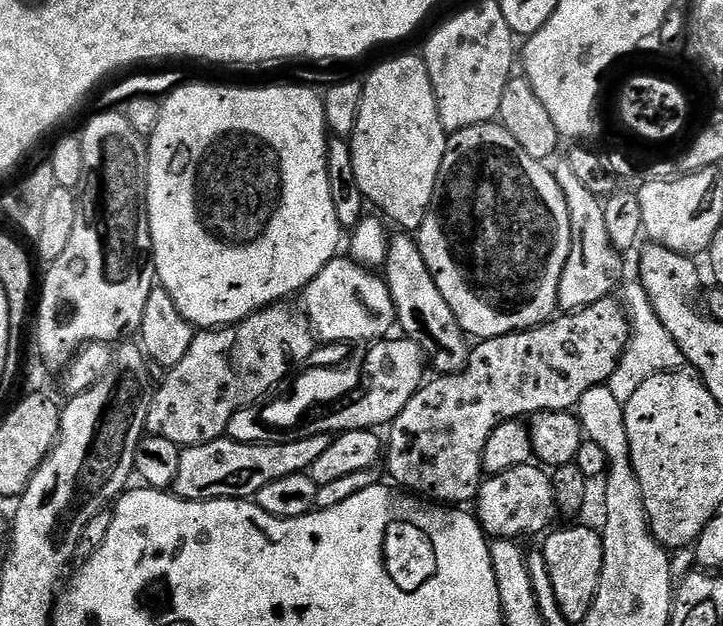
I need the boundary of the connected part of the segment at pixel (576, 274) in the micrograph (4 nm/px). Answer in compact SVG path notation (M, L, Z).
M567 162L555 165L554 171L558 186L566 198L566 210L570 210L572 235L572 249L558 282L558 305L565 313L571 314L579 312L581 308L589 308L594 302L607 300L615 293L612 291L616 283L617 288L621 283L625 257L614 246L614 242L610 242L610 234L606 231L604 200L586 190L586 185L578 179Z

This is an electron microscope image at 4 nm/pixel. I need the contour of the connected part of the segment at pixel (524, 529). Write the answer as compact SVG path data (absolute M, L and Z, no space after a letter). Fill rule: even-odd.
M529 462L497 476L488 476L481 483L480 492L474 501L474 515L489 537L516 540L531 532L543 533L549 527L547 524L552 519L557 519L552 477L543 467L540 469L535 466L540 467Z

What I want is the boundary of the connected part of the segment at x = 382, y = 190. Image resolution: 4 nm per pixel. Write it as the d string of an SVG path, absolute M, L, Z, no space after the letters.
M419 55L416 56L396 56L393 60L384 60L372 73L369 74L368 80L363 81L364 93L362 94L362 106L358 110L358 122L354 126L350 137L350 143L352 145L352 161L354 162L354 175L358 178L358 186L362 190L365 201L369 205L372 204L376 208L381 208L385 212L383 215L387 217L389 221L393 220L397 224L397 229L403 230L408 234L419 233L422 222L426 218L428 213L428 207L430 202L434 198L434 190L436 189L436 183L438 182L438 174L442 170L442 158L446 154L446 146L448 145L449 133L444 131L442 122L438 118L438 106L436 105L436 99L434 98L434 86L430 82L430 74L426 70L423 59Z

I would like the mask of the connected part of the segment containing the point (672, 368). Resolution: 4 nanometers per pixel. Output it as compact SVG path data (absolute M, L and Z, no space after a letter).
M639 282L626 284L623 285L623 288L625 288L622 303L624 309L628 312L632 337L628 340L628 349L622 354L614 374L607 382L607 386L614 394L614 398L618 398L618 402L623 404L631 398L634 390L638 390L638 386L642 386L642 382L646 382L646 378L654 378L663 372L675 372L683 369L686 364L678 342L670 336L670 330L663 325L663 320L656 313L643 284Z

